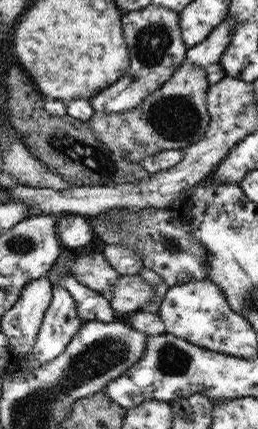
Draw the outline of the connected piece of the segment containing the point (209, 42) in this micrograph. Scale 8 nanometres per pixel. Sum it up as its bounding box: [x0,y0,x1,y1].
[186,18,236,68]

